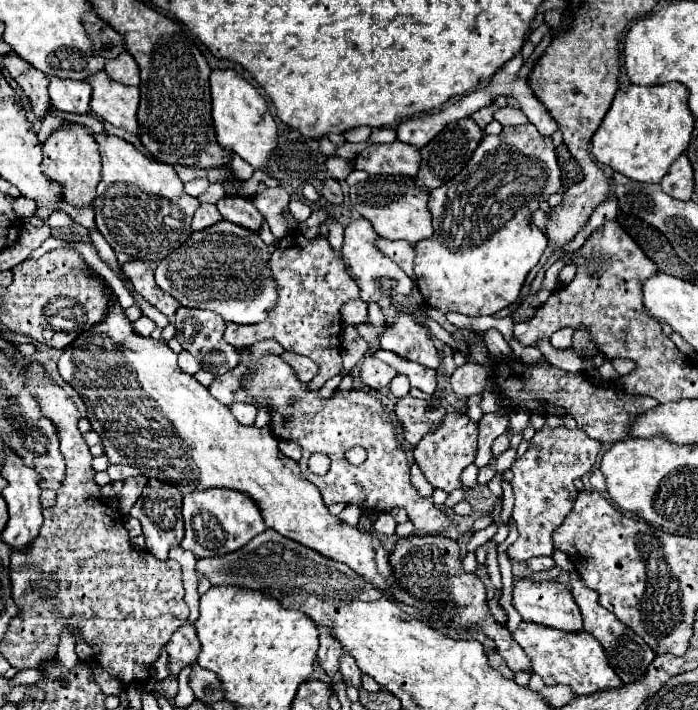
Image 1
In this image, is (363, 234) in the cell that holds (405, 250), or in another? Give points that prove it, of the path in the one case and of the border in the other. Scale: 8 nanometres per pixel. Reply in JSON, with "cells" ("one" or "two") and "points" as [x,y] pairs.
{"cells":"two","points":[[377,236],[375,244],[379,252],[389,257],[394,263],[397,263],[404,270],[404,273],[416,282]]}

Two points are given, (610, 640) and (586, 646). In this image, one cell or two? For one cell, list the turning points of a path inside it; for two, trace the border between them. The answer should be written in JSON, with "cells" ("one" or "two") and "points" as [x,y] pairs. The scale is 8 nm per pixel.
{"cells":"two","points":[[583,630],[594,637],[604,648],[610,667],[623,681],[623,684]]}

